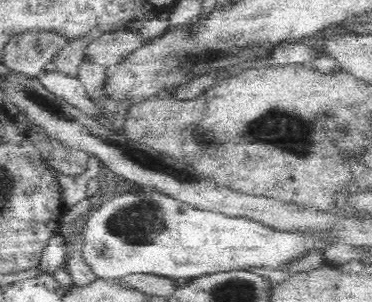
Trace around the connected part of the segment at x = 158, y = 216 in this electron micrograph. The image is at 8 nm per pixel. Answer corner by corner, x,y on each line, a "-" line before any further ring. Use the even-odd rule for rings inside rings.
145,190
141,193
131,194
127,192
126,194
121,194
119,197
112,199
107,203
103,203
100,206
92,207
89,215
85,217
85,225
77,230
77,238
74,241
75,247
81,250
81,257
85,261
85,265
91,269
91,271
97,276
97,279
105,280
119,280
129,277
129,275
157,275
162,277
174,278
201,278
206,274
215,274
216,272
227,272
232,270
242,270
248,268
259,268
266,266
267,268
277,269
279,266
283,266
288,260
301,255
306,249
310,247
325,248
326,243
324,239
316,239
316,237
304,237
303,235
294,235
293,233
278,233
277,231
272,231
259,223
252,223
247,219
237,219
235,217
227,217
225,215
204,211
203,209
198,209
184,203
180,199
174,198
173,196
168,196
167,194
161,194
157,190

